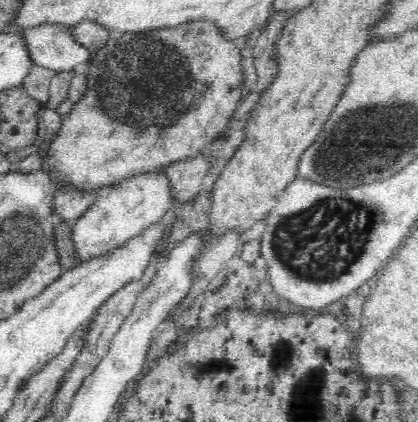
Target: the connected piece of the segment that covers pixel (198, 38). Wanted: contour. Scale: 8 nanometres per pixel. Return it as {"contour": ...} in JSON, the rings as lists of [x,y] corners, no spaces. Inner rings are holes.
{"contour":[[[206,21],[125,32],[118,39],[108,37],[99,50],[90,54],[83,68],[86,91],[70,111],[62,111],[62,125],[42,158],[49,177],[59,189],[98,191],[206,152],[242,99],[244,77],[240,61],[238,43],[222,37],[215,25]]]}

